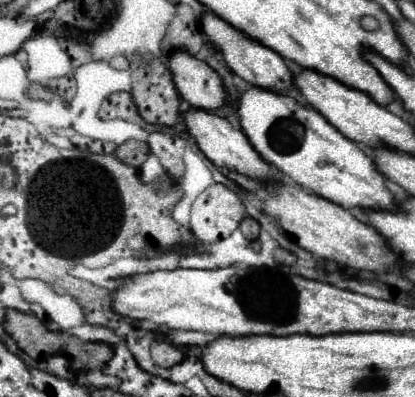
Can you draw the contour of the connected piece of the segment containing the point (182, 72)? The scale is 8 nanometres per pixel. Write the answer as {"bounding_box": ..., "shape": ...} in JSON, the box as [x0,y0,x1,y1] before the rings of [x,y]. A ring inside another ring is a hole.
{"bounding_box":[169,50,225,110],"shape":[[[175,50],[169,56],[169,70],[177,92],[193,108],[211,110],[223,104],[225,90],[221,78],[207,66],[207,62],[191,56],[187,50]]]}

